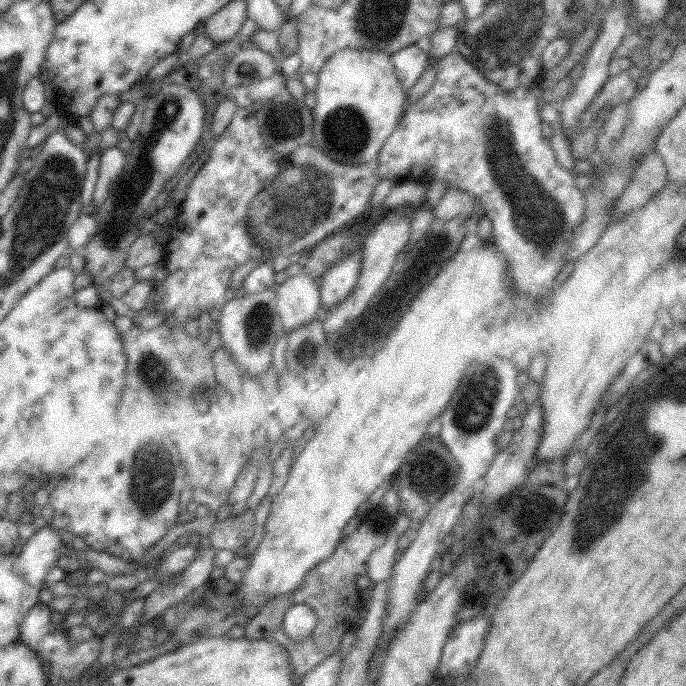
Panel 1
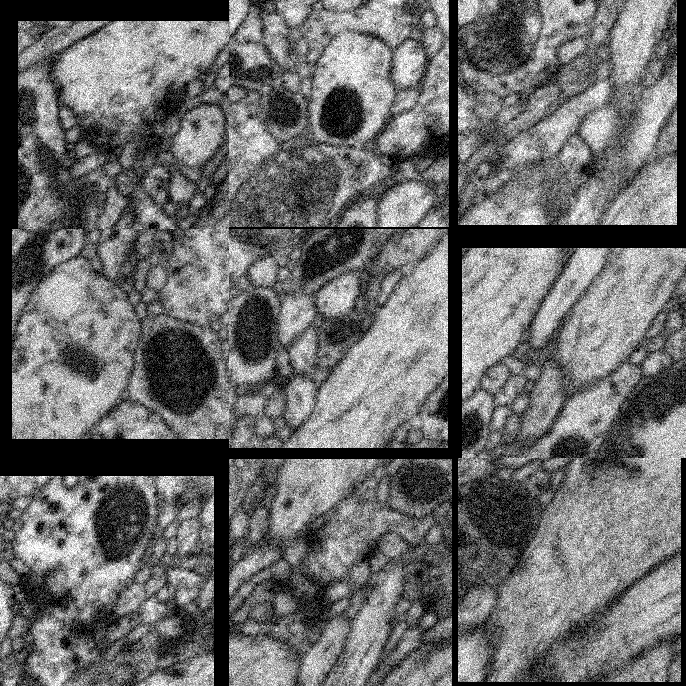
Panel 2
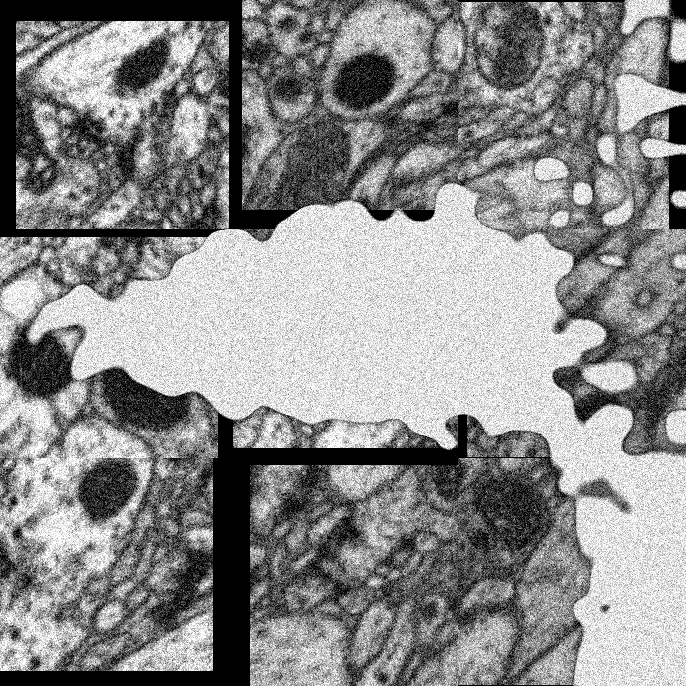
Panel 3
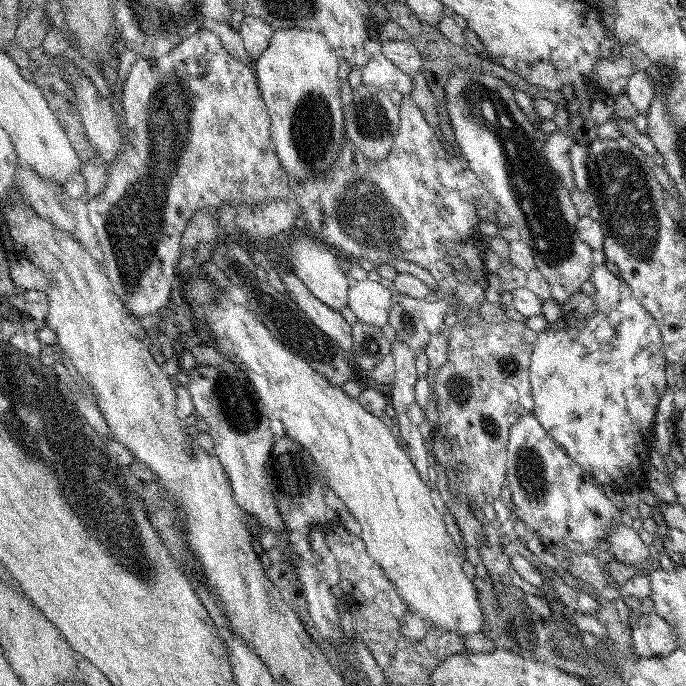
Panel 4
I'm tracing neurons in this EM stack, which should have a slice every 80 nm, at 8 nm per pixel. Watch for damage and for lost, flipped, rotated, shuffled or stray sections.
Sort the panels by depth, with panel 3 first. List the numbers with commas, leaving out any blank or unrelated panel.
3, 2, 1, 4

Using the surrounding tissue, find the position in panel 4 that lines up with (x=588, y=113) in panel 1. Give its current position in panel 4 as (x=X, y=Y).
(x=79, y=102)

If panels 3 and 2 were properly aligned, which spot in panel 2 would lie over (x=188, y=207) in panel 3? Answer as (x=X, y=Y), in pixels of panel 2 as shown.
(x=193, y=193)

